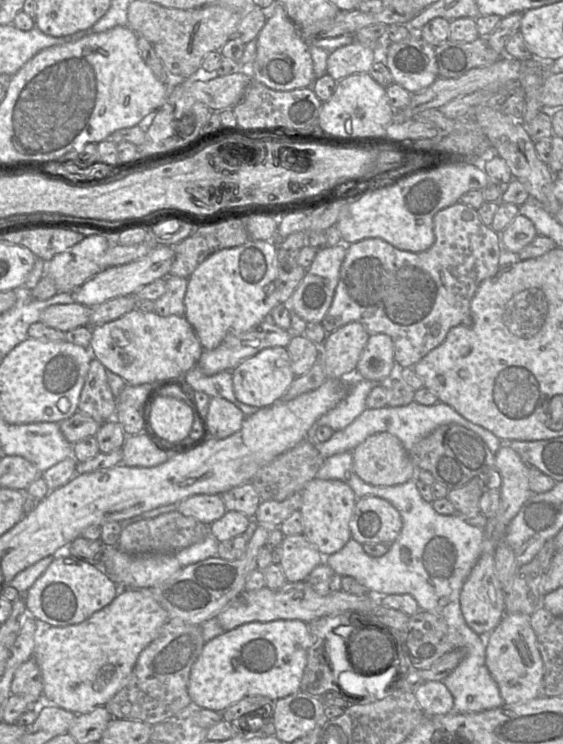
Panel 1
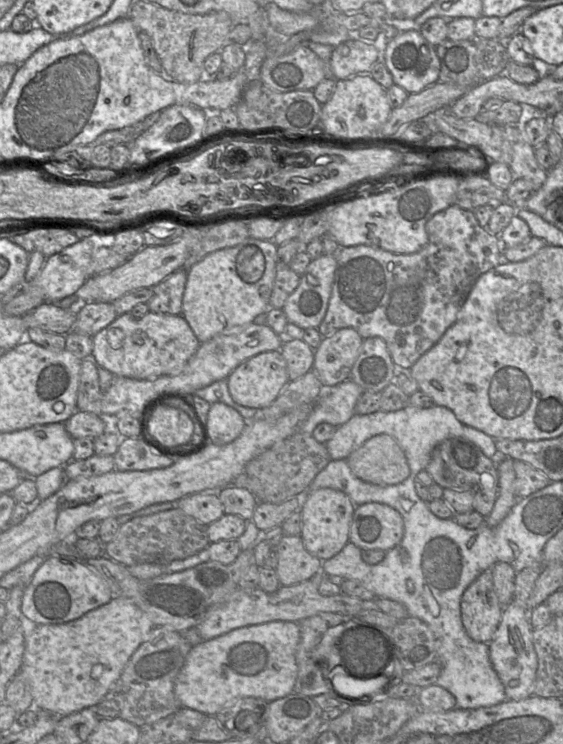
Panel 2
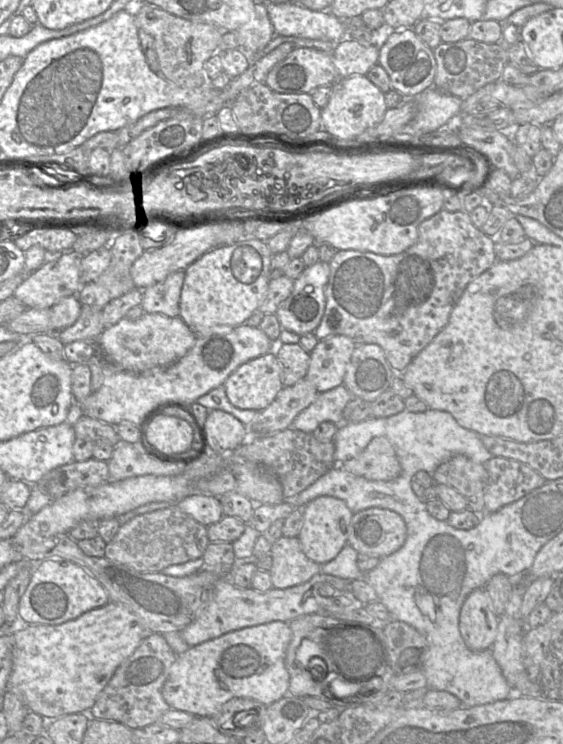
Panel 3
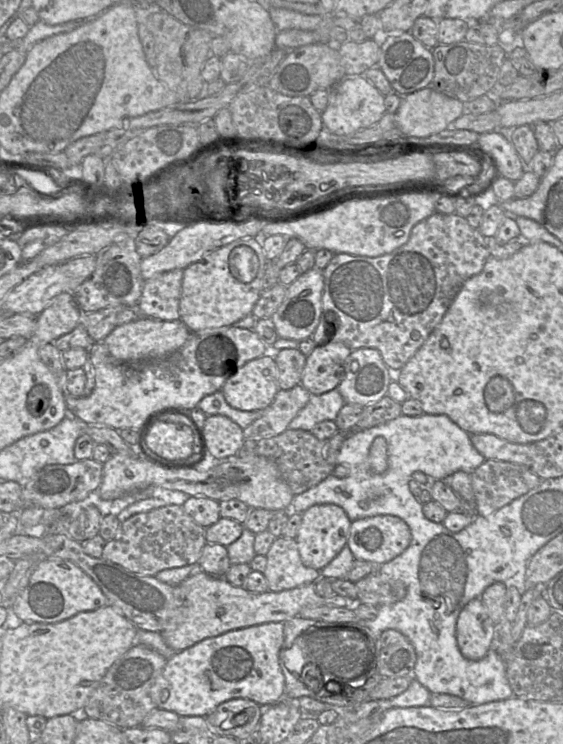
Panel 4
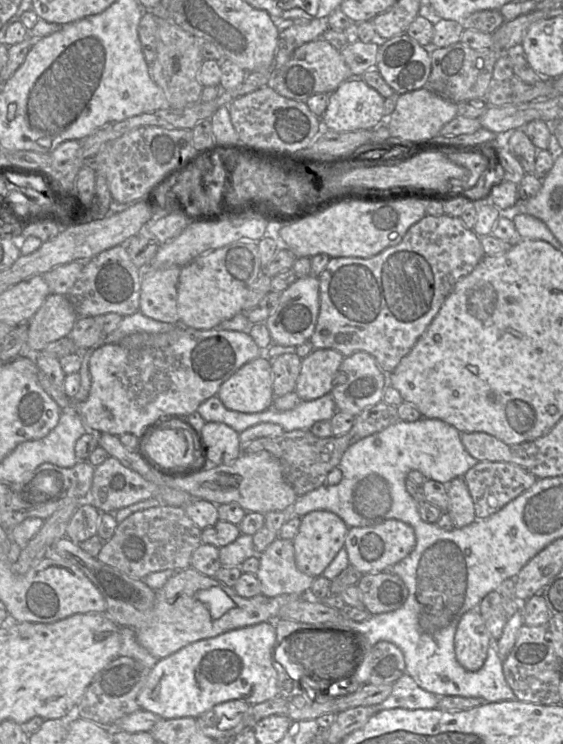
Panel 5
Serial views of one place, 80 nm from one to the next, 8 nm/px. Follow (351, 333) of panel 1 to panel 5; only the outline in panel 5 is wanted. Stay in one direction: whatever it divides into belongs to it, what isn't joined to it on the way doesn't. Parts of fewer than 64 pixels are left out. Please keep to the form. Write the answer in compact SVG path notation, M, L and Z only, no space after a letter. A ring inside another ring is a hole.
M314 349L303 358L295 387L299 398L309 401L330 393L335 375L344 358L333 349Z

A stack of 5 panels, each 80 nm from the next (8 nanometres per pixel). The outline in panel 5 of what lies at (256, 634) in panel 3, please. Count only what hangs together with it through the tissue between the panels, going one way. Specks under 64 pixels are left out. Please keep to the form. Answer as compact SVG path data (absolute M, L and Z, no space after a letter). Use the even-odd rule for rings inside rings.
M274 621L191 643L157 660L138 694L138 704L142 710L157 714L162 719L198 718L215 705L229 700L243 700L255 705L276 697L278 675L272 663L275 645Z

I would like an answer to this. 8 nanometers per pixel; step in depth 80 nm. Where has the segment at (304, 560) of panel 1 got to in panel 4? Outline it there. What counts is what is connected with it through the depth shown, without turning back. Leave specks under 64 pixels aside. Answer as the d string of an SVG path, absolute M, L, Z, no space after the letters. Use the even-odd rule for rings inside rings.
M275 538L266 554L267 566L263 572L272 592L293 589L321 577L321 572L305 566L301 560L296 539Z

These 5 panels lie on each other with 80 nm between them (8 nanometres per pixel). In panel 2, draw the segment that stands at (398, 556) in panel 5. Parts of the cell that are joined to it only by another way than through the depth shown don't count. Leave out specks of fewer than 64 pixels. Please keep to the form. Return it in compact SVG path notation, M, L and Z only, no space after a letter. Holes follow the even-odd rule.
M378 502L356 506L349 540L361 550L387 552L401 542L403 535L403 517L391 506Z

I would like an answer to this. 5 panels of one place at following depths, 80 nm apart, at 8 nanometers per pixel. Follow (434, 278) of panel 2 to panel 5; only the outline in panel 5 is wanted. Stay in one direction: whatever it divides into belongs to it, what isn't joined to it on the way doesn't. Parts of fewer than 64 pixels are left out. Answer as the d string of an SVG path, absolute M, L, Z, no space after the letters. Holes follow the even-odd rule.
M444 214L441 216L424 216L408 229L399 244L386 248L375 256L369 258L330 258L325 269L318 277L320 308L316 326L309 341L312 343L314 349L333 349L341 353L344 357L350 356L359 351L367 352L375 358L380 369L385 374L390 375L397 367L400 360L409 353L419 337L427 329L457 281L470 274L484 257L485 252L482 247L481 237L477 235L474 230L468 229L463 224L460 217L451 217Z

